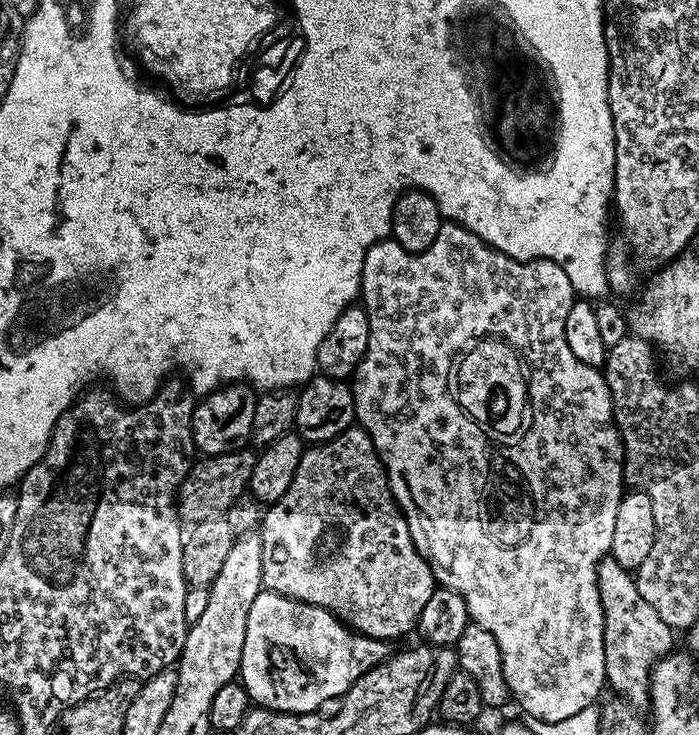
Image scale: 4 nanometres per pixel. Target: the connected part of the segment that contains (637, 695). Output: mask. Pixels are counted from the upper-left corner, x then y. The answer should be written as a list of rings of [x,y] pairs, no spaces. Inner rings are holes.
[[[605,558],[600,561],[596,573],[604,614],[604,678],[607,687],[616,691],[613,693],[622,694],[633,708],[647,709],[650,704],[648,688],[652,685],[652,670],[663,656],[673,651],[674,629],[666,626],[654,606],[650,606],[650,602],[638,594],[635,575],[629,569],[618,566],[614,559]]]

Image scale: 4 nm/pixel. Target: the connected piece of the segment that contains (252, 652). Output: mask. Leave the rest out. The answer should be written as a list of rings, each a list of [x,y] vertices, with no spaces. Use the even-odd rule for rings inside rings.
[[[261,590],[258,598],[254,598],[254,606],[250,606],[250,618],[246,618],[246,642],[242,646],[238,676],[253,705],[272,708],[276,712],[314,712],[320,709],[326,698],[343,697],[350,686],[366,674],[366,670],[388,659],[388,648],[389,641],[353,632],[324,608],[291,600],[277,592]]]

